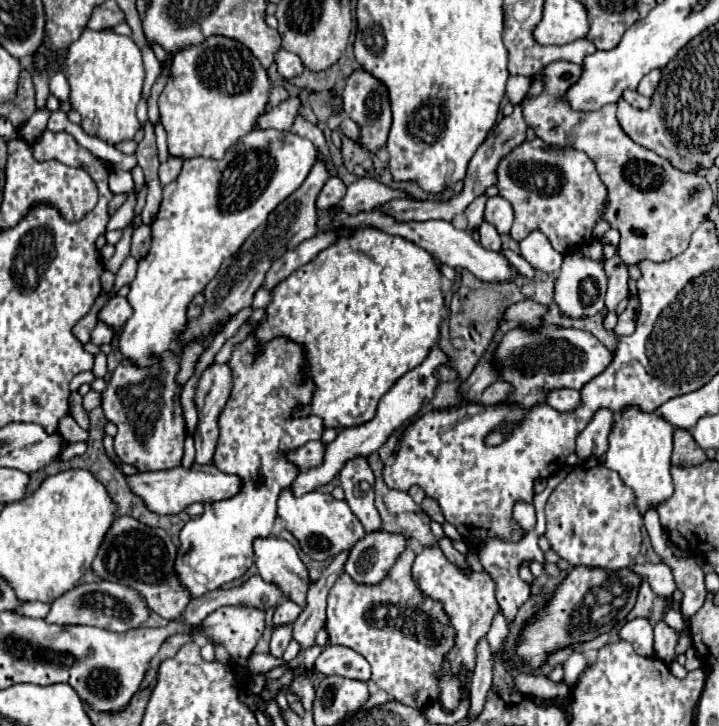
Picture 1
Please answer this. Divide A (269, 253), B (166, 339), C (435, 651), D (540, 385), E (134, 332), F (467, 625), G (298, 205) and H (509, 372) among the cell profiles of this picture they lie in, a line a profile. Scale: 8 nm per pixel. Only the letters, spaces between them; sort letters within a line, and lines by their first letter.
A G
B E
C
D H
F

